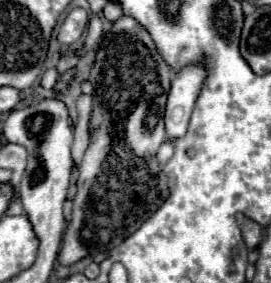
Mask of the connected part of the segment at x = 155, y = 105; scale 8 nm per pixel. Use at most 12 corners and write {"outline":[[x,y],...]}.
{"outline":[[121,16],[57,262],[129,238],[169,194],[155,160],[175,72]]}

